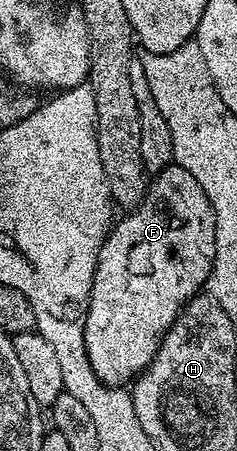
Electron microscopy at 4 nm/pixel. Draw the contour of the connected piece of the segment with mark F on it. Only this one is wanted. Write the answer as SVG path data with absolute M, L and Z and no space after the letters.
M171 165L157 172L149 180L142 202L127 215L130 216L119 223L117 220L106 234L82 323L86 356L96 377L107 387L122 387L142 374L187 300L205 288L216 257L216 217L204 189L188 169Z

